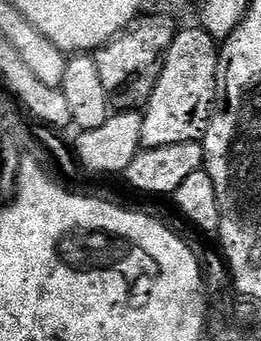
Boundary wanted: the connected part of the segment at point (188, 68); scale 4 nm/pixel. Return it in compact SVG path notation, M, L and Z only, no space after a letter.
M181 28L177 32L168 48L162 75L158 75L158 83L142 110L140 144L144 149L170 147L191 141L203 142L216 103L219 57L218 41L203 28Z

